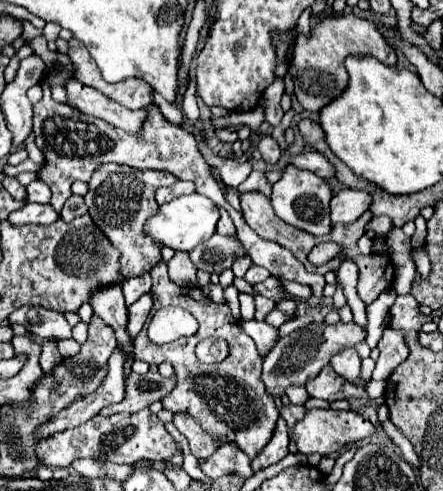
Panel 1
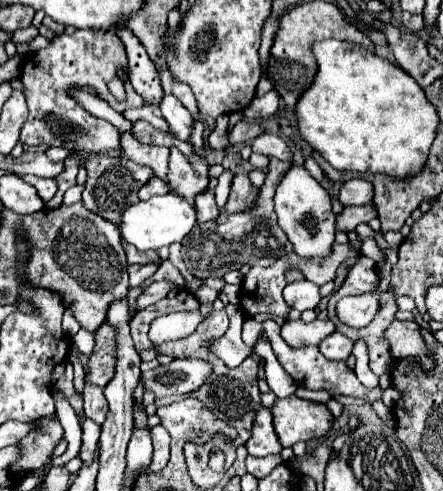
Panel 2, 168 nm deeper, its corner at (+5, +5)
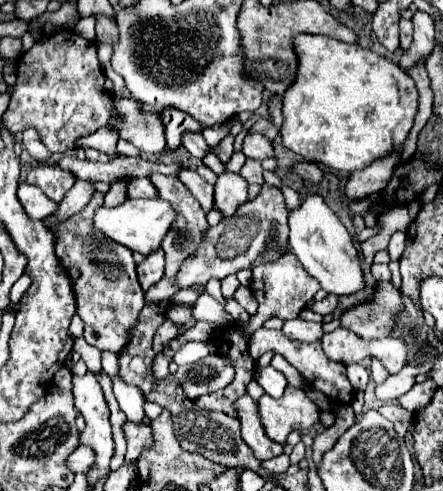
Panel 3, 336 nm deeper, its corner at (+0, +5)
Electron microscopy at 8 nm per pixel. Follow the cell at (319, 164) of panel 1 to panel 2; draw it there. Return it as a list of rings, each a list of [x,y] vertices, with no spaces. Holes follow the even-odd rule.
[[[261,134],[253,140],[253,146],[251,146],[251,152],[255,154],[263,154],[267,158],[279,158],[279,160],[291,160],[291,150],[289,146],[285,144],[285,140],[281,140],[277,134]]]

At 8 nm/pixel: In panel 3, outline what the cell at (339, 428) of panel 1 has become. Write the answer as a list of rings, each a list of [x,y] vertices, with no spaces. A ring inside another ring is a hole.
[[[288,386],[284,396],[278,400],[264,394],[258,400],[258,406],[268,438],[278,444],[286,444],[292,430],[308,430],[320,422],[318,406],[300,388]]]

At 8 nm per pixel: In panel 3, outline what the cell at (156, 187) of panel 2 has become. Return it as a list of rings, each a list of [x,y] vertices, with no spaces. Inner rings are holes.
[[[138,178],[128,184],[128,198],[156,198],[156,186],[150,178]]]

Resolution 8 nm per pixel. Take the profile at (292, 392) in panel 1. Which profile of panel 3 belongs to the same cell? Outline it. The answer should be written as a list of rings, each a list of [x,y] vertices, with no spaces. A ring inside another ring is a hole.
[[[272,366],[258,368],[256,382],[258,382],[258,384],[266,390],[266,394],[272,396],[272,398],[280,398],[280,396],[284,394],[284,388],[288,386],[286,376],[284,376],[282,372],[278,372],[276,368],[272,368]]]

